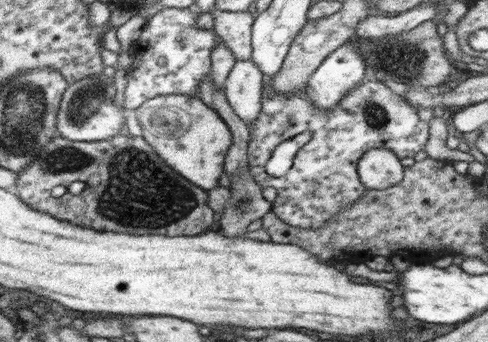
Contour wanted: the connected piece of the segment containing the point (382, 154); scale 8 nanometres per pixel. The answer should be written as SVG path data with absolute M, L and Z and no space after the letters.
M385 148L368 150L357 163L359 180L367 189L388 189L403 180L405 167L400 160Z

